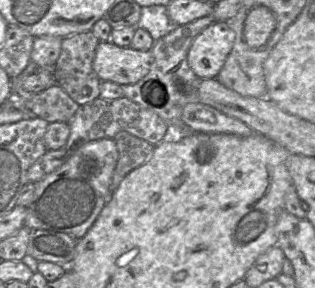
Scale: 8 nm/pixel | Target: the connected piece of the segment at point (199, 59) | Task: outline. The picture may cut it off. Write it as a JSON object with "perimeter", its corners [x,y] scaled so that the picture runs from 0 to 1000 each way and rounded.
{"perimeter":[[[714,73],[654,94],[613,142],[597,222],[635,274],[686,274],[746,142],[746,111]]]}

